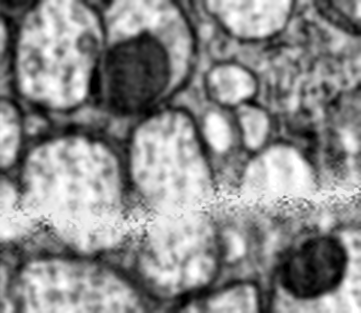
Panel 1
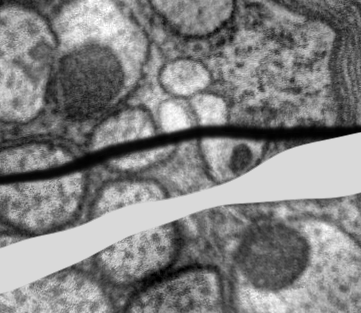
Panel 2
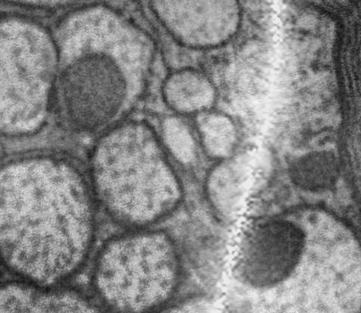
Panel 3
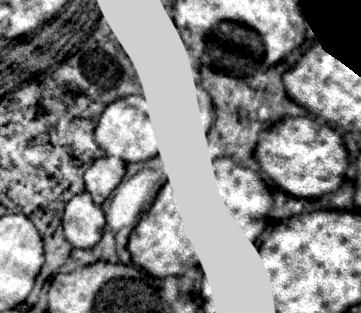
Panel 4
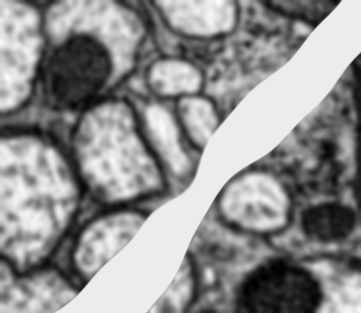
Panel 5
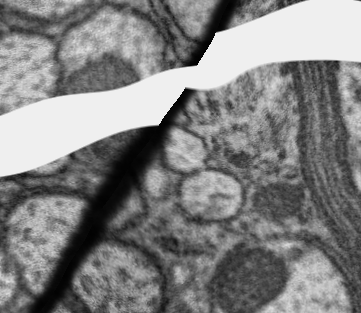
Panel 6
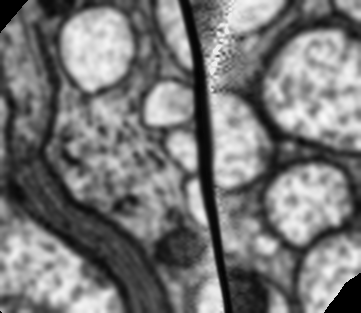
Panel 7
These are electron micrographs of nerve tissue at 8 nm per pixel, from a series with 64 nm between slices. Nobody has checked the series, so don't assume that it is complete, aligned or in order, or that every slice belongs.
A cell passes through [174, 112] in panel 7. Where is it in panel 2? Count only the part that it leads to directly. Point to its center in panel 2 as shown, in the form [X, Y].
[186, 77]

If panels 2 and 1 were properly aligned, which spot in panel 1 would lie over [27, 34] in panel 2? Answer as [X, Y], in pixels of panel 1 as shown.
[76, 26]

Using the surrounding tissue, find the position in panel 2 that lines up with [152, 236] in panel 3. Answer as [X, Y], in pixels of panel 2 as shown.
[146, 185]

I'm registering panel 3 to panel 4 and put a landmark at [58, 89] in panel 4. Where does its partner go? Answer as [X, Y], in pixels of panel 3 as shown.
[316, 126]

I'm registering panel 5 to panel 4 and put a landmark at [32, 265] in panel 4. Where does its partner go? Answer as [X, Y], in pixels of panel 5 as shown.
[174, 14]

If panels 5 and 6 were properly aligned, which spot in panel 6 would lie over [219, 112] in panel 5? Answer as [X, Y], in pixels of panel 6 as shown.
[209, 147]

